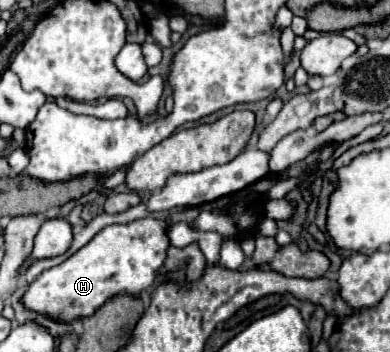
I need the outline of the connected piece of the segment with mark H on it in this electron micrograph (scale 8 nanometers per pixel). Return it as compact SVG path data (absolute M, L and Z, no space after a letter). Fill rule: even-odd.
M140 218L128 224L112 224L106 226L102 232L98 232L84 248L80 248L76 254L72 254L68 260L62 264L44 270L28 288L28 292L22 296L22 302L36 312L44 312L52 316L54 320L60 322L72 322L74 318L84 318L94 314L110 296L114 294L140 294L148 286L154 284L158 270L164 264L164 258L170 248L170 238L168 238L168 228L170 224L166 220L156 220L156 218Z

